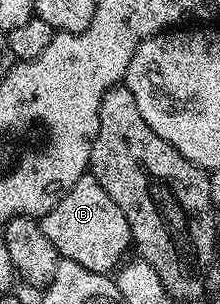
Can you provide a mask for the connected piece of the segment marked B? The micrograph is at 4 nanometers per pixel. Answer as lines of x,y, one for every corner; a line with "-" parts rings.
89,173
82,175
55,207
41,216
40,226
61,258
76,261
76,265
84,265
92,273
110,275
127,258
126,250
129,252
132,247
128,221
120,205
104,193
104,185

